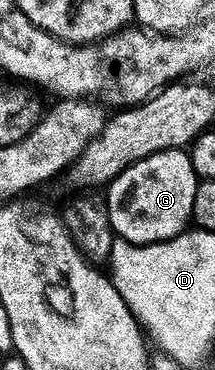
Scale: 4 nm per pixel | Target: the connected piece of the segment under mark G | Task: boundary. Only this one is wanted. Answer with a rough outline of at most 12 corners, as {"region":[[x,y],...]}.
{"region":[[167,150],[107,188],[114,234],[136,247],[177,239],[199,183]]}

